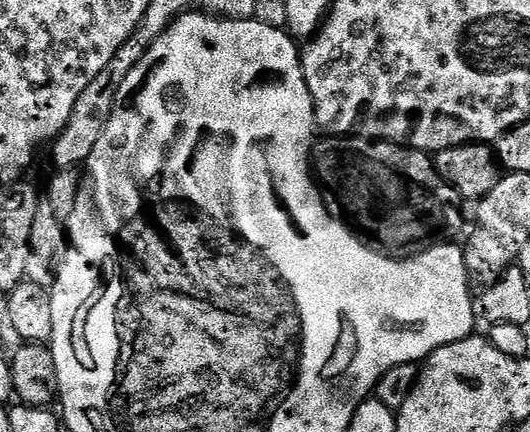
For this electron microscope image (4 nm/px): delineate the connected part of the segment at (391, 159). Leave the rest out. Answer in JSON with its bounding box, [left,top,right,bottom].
[311,135,465,260]

